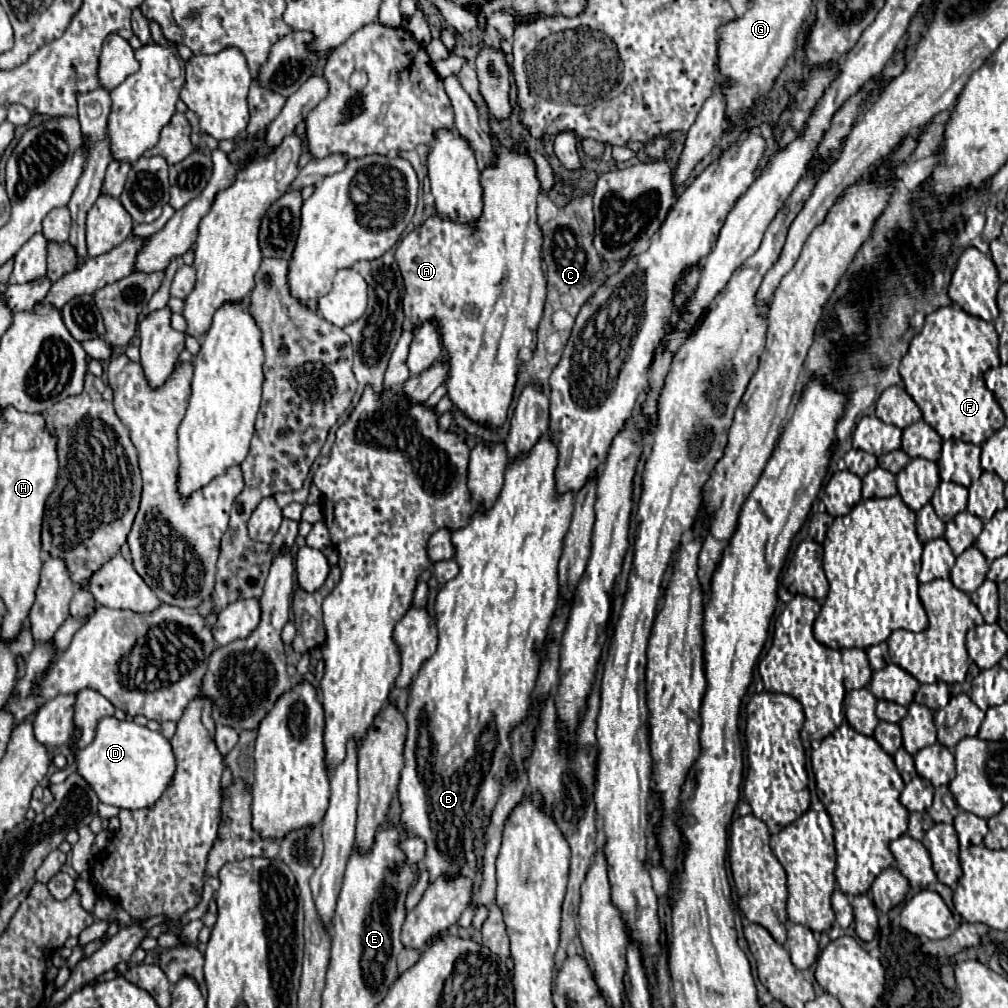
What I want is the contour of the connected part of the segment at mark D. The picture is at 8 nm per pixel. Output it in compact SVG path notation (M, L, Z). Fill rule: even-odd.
M114 716L102 718L94 742L84 750L74 752L74 756L78 762L78 774L94 788L100 802L126 810L152 808L152 804L156 804L156 800L168 790L176 772L172 746L160 732L152 732L136 722L120 722Z

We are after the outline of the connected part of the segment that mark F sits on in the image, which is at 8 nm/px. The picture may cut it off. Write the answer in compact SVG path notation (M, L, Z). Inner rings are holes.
M952 304L926 316L922 332L912 338L902 358L900 376L924 420L944 440L954 438L982 444L1006 422L1000 404L984 384L984 372L994 364L1000 364L994 326Z

